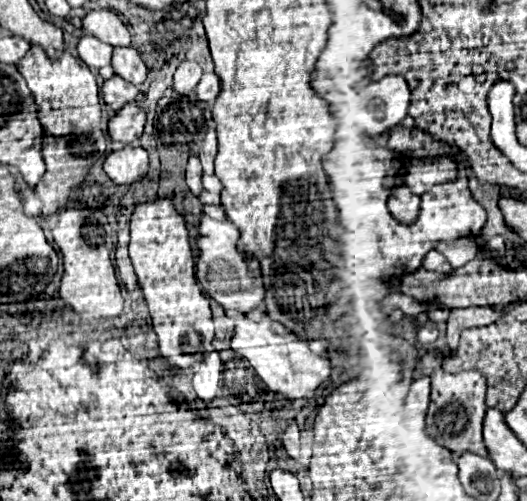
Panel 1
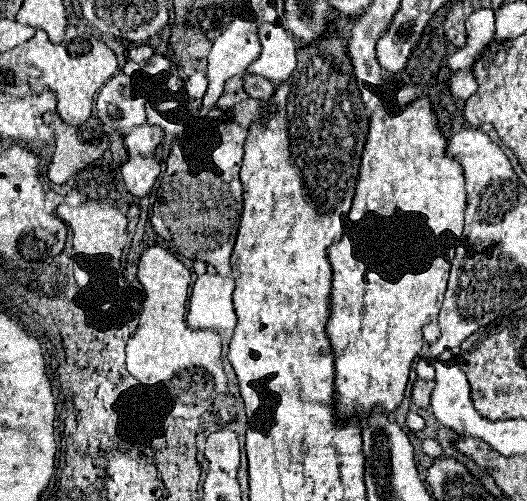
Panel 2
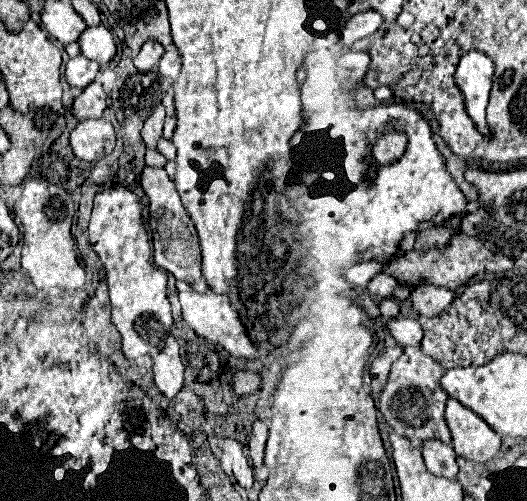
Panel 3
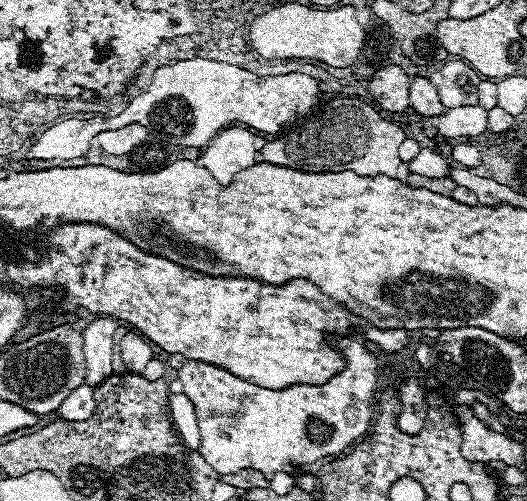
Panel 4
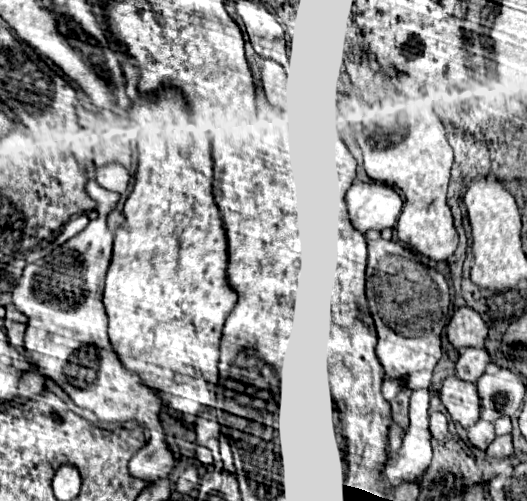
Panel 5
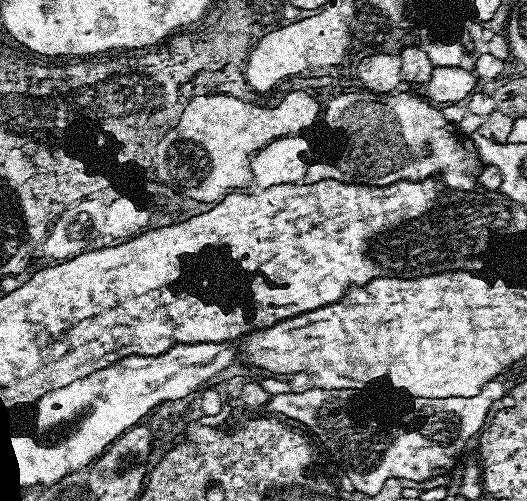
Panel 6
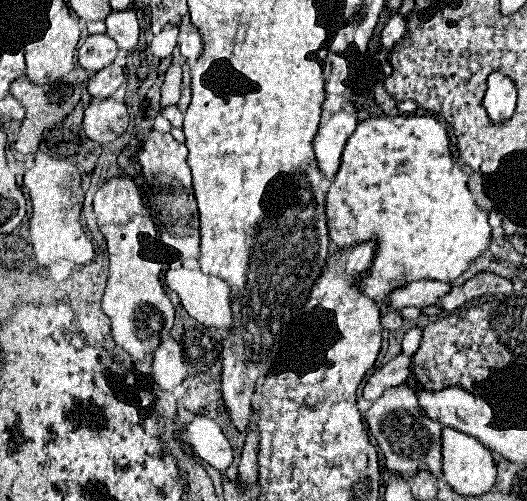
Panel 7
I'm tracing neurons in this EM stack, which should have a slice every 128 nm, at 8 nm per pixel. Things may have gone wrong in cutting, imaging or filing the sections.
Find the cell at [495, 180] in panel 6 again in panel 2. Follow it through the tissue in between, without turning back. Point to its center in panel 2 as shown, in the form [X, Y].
[259, 89]

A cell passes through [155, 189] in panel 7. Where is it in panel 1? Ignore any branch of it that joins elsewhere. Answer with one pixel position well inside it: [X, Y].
[234, 282]

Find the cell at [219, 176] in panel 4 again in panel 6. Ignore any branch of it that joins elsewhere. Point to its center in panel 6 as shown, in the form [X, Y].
[284, 161]

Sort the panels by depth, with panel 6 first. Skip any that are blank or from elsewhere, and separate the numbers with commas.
6, 2, 5, 4, 7, 3, 1

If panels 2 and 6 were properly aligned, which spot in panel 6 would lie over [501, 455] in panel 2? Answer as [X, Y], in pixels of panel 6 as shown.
[190, 480]

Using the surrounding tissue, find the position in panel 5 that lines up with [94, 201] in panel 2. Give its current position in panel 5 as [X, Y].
[502, 287]

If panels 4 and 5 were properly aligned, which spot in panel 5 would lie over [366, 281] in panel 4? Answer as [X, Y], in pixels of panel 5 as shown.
[248, 368]

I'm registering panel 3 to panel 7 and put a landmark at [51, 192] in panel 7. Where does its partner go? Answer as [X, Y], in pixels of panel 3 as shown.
[45, 220]

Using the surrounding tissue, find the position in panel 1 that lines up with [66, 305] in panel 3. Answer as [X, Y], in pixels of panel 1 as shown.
[107, 333]

